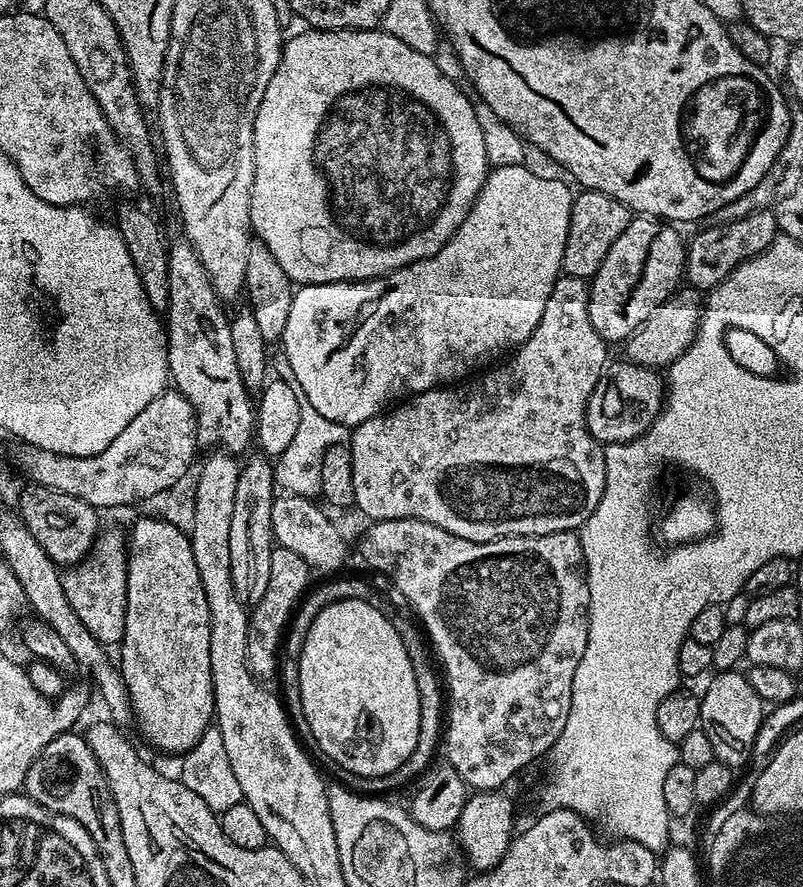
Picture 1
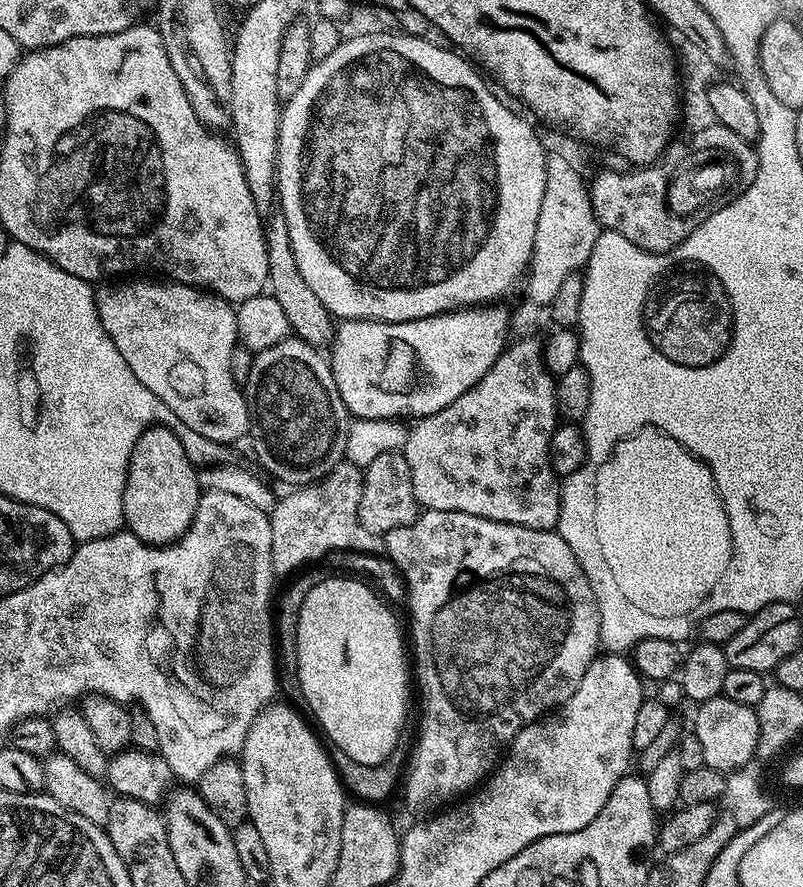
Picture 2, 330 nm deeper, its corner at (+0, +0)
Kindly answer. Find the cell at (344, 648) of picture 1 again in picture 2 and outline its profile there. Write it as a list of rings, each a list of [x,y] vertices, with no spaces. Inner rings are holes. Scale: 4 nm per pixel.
[[[343,575],[332,576],[329,580],[317,579],[316,585],[306,594],[306,602],[302,602],[302,610],[298,614],[298,634],[296,635],[296,679],[298,689],[304,695],[308,708],[312,711],[311,719],[320,723],[319,731],[326,737],[328,744],[338,746],[342,754],[354,758],[359,764],[377,764],[392,753],[399,742],[400,733],[404,729],[407,712],[410,707],[408,701],[408,676],[410,680],[410,664],[404,661],[404,648],[406,652],[406,636],[400,633],[400,624],[391,607],[381,600],[363,580],[359,578],[345,578]]]

